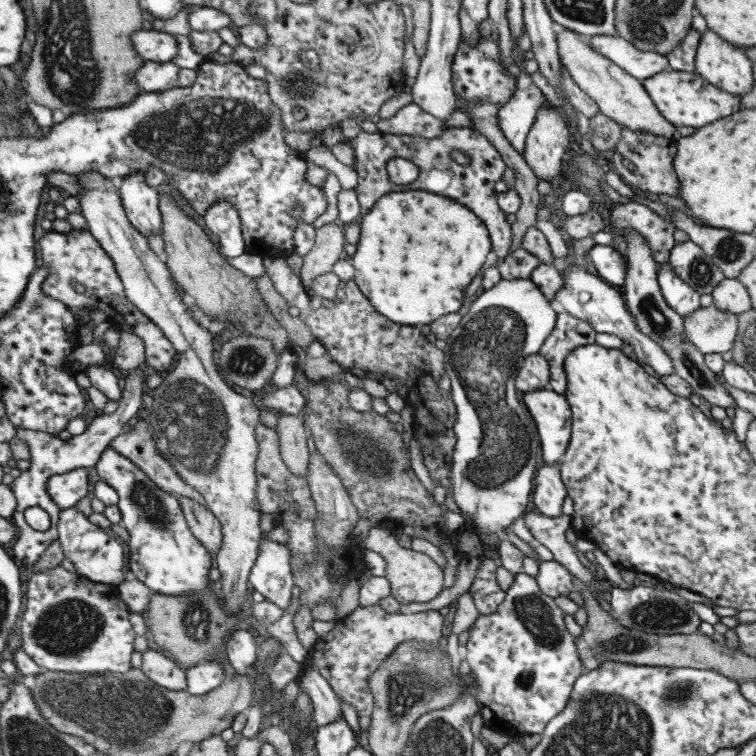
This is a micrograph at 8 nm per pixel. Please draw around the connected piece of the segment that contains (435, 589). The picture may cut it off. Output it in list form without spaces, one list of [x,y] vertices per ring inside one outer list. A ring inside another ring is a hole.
[[[372,526],[367,531],[366,537],[360,546],[361,549],[377,553],[385,561],[384,577],[390,586],[389,595],[401,606],[405,606],[409,602],[427,602],[440,593],[443,582],[442,566],[431,561],[429,556],[401,548],[395,541],[394,534],[381,527]]]

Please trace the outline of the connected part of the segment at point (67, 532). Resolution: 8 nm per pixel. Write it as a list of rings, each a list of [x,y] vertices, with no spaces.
[[[75,507],[66,508],[58,512],[56,522],[57,540],[61,545],[64,558],[75,566],[76,573],[88,578],[91,582],[119,585],[123,578],[123,543],[112,532],[104,531],[95,526]]]

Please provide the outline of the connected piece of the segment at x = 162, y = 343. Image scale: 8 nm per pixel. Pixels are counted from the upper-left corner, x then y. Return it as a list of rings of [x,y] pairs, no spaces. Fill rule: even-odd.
[[[71,229],[68,233],[49,231],[43,234],[39,241],[39,256],[44,263],[47,274],[41,283],[41,290],[53,300],[62,302],[65,306],[75,309],[90,306],[103,312],[111,326],[119,332],[135,333],[144,344],[144,365],[147,372],[168,372],[177,355],[172,344],[165,335],[150,320],[143,316],[124,296],[124,288],[118,277],[115,265],[110,256],[98,245],[87,229]],[[72,284],[84,286],[84,292],[76,293]]]

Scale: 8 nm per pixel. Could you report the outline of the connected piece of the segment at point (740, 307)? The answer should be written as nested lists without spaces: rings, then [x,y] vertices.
[[[735,278],[721,279],[710,292],[712,305],[721,312],[739,315],[752,308],[750,298],[745,287]]]

